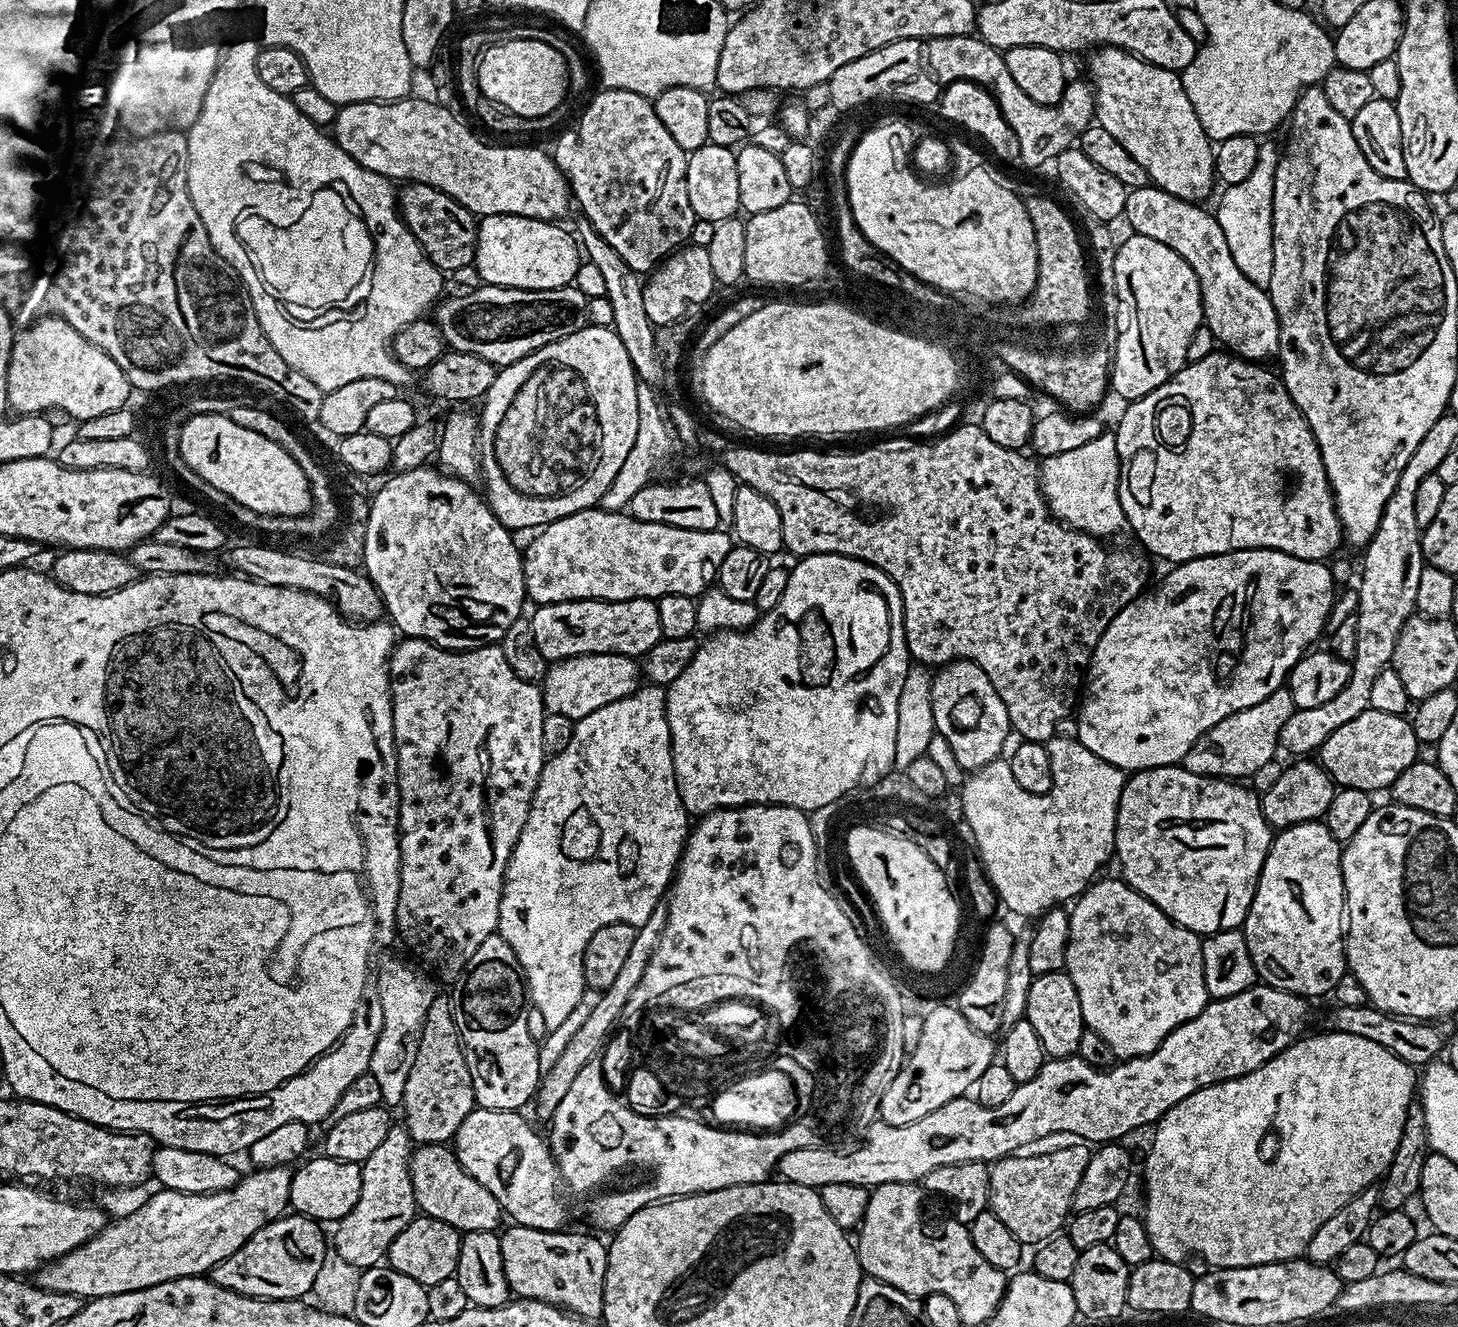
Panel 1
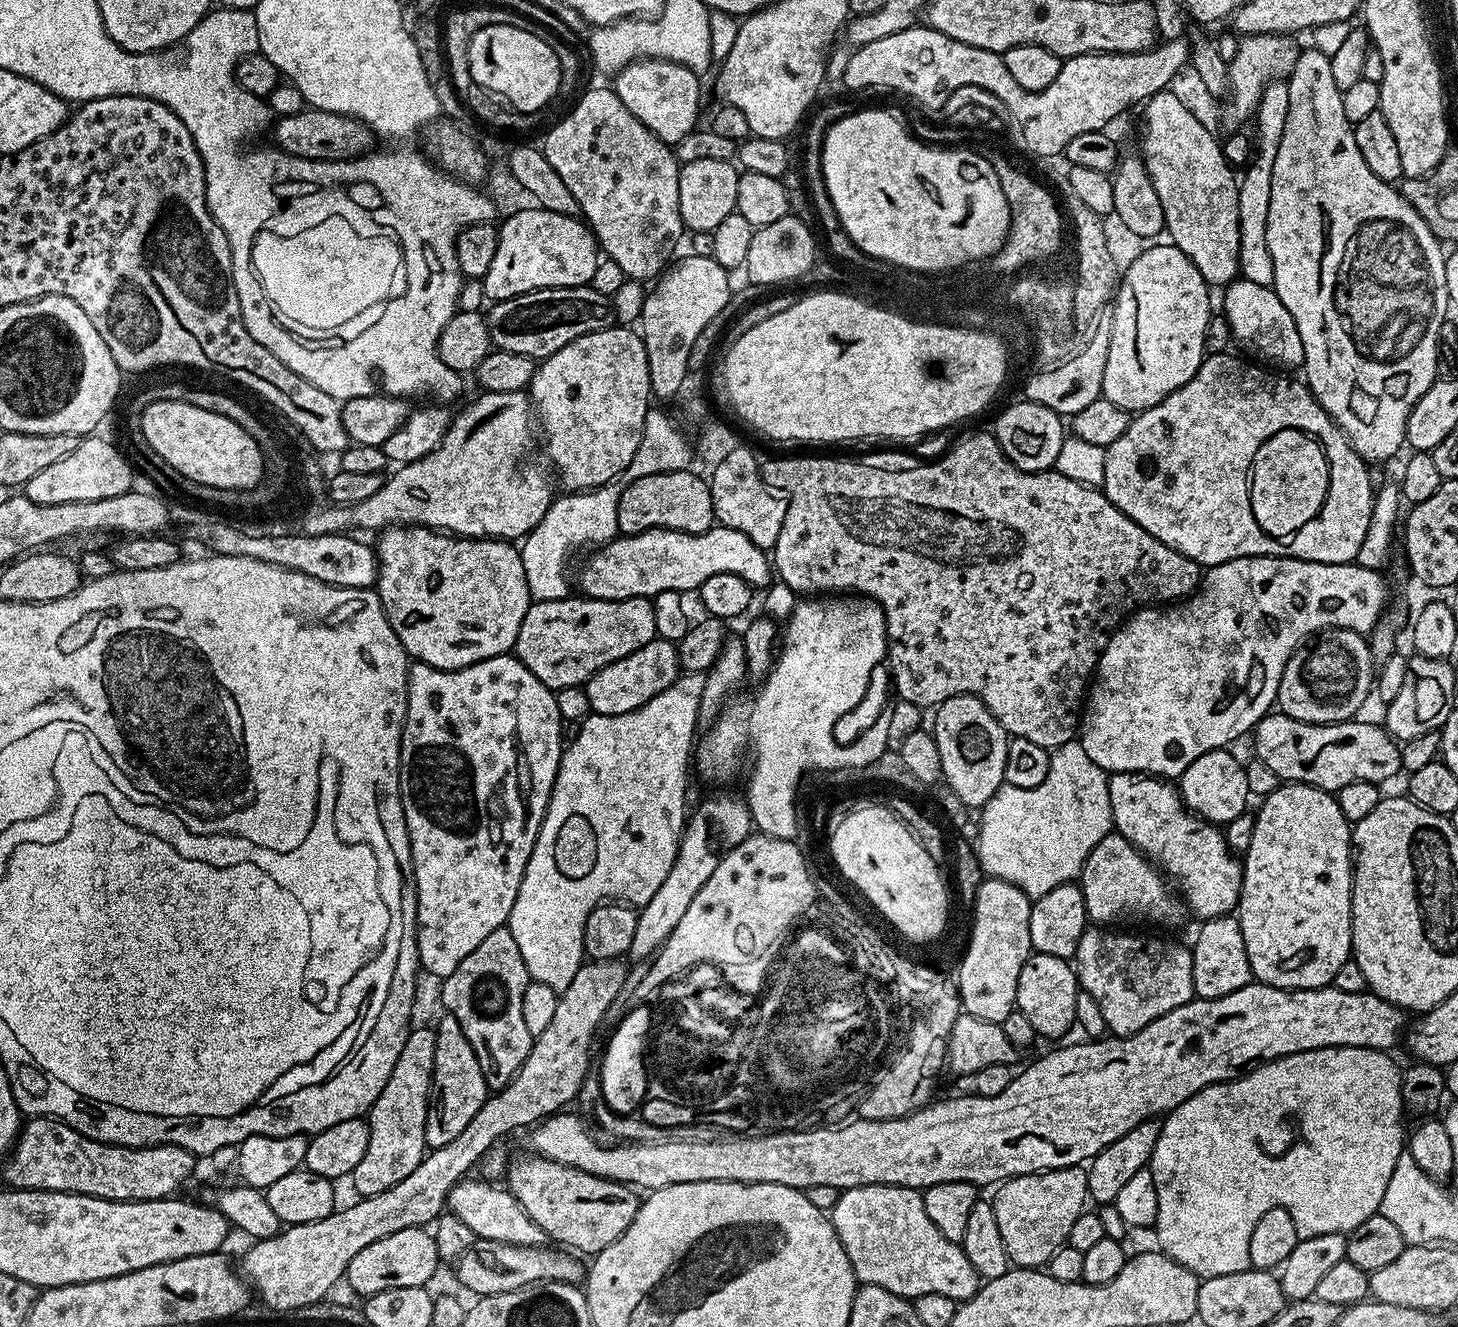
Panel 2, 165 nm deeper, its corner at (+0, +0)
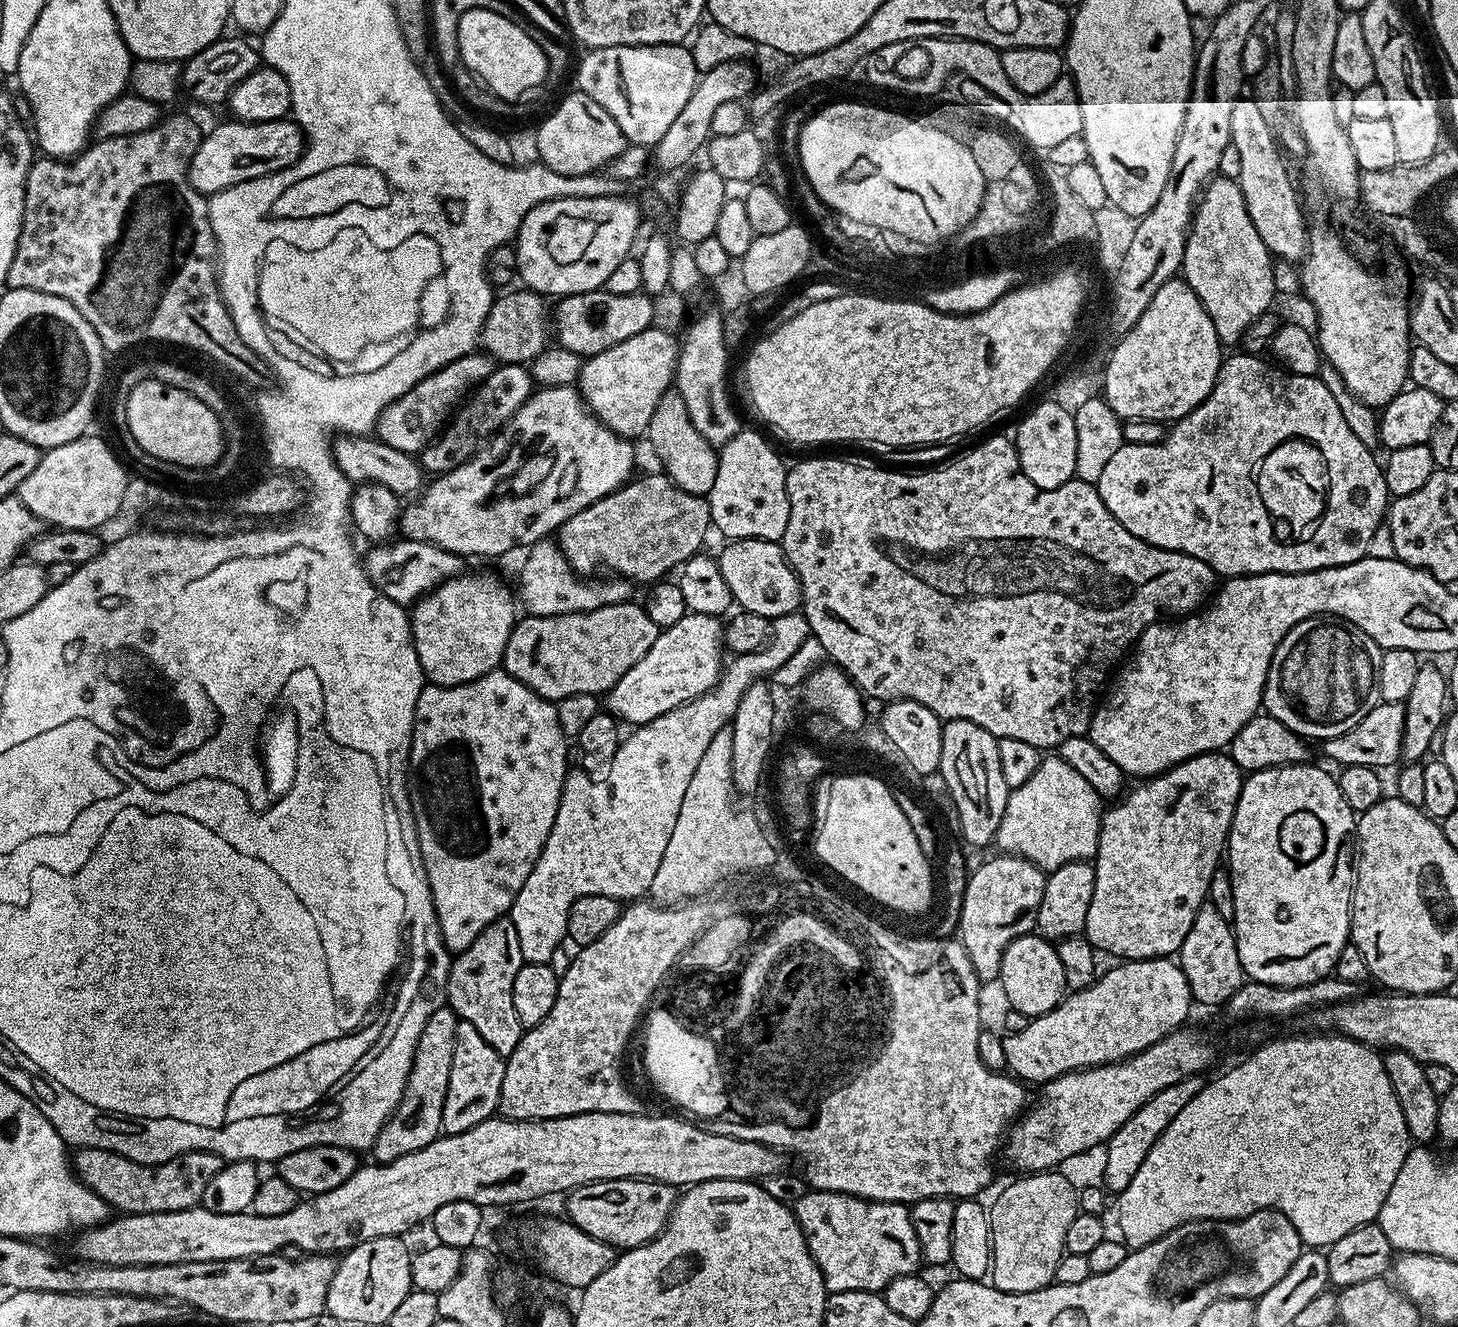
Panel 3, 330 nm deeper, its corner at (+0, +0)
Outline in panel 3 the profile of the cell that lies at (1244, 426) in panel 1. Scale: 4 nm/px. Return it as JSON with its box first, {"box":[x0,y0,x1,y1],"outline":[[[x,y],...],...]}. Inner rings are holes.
{"box":[1096,354,1390,578],"outline":[[[1239,354],[1240,356],[1232,356],[1223,361],[1218,370],[1218,378],[1214,382],[1214,390],[1204,401],[1197,406],[1194,410],[1190,410],[1190,414],[1186,414],[1180,420],[1175,421],[1174,427],[1176,428],[1167,433],[1164,440],[1159,441],[1152,445],[1142,444],[1127,444],[1120,445],[1118,454],[1113,454],[1107,464],[1102,470],[1102,478],[1098,478],[1096,488],[1100,492],[1102,502],[1106,506],[1106,510],[1110,510],[1110,514],[1114,514],[1114,518],[1118,518],[1118,522],[1122,522],[1122,526],[1126,526],[1126,530],[1130,530],[1130,534],[1137,535],[1138,538],[1146,541],[1146,543],[1153,544],[1154,547],[1165,548],[1168,551],[1184,552],[1186,555],[1192,555],[1194,558],[1201,559],[1206,562],[1207,566],[1213,568],[1217,577],[1231,578],[1233,576],[1257,576],[1258,574],[1266,574],[1267,572],[1313,572],[1314,570],[1322,570],[1323,568],[1337,568],[1343,564],[1353,564],[1359,560],[1363,560],[1367,556],[1367,546],[1370,543],[1370,538],[1374,535],[1374,530],[1385,523],[1390,497],[1388,494],[1388,487],[1384,481],[1384,470],[1381,461],[1375,460],[1374,452],[1367,449],[1366,446],[1358,440],[1357,435],[1350,430],[1346,424],[1338,404],[1335,402],[1334,397],[1330,394],[1329,390],[1323,382],[1316,376],[1299,376],[1293,372],[1285,370],[1283,367],[1275,366],[1271,368],[1270,365],[1264,361],[1259,355]]]}

